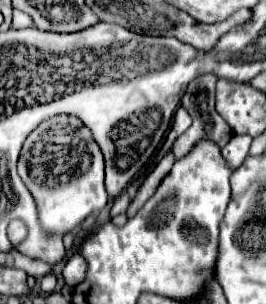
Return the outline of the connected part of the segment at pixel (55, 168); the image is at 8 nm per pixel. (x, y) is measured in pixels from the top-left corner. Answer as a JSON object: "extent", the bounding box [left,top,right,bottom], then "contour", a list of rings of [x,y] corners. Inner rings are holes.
{"extent":[19,114,107,236],"contour":[[[59,114],[41,122],[25,140],[19,156],[19,176],[29,188],[45,232],[65,236],[81,224],[91,212],[99,212],[107,204],[103,186],[103,154],[93,140],[91,130],[75,116]],[[69,144],[69,148],[61,148]]]}

